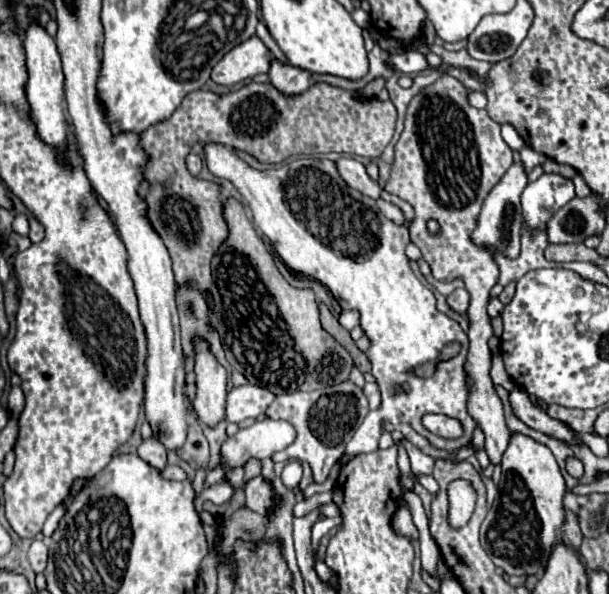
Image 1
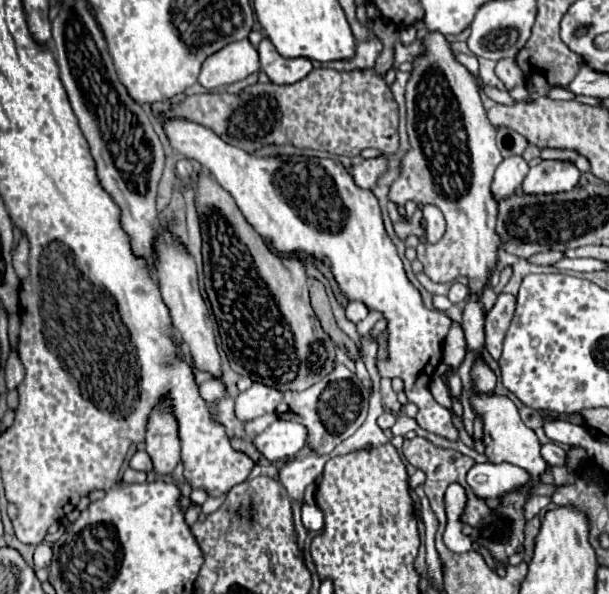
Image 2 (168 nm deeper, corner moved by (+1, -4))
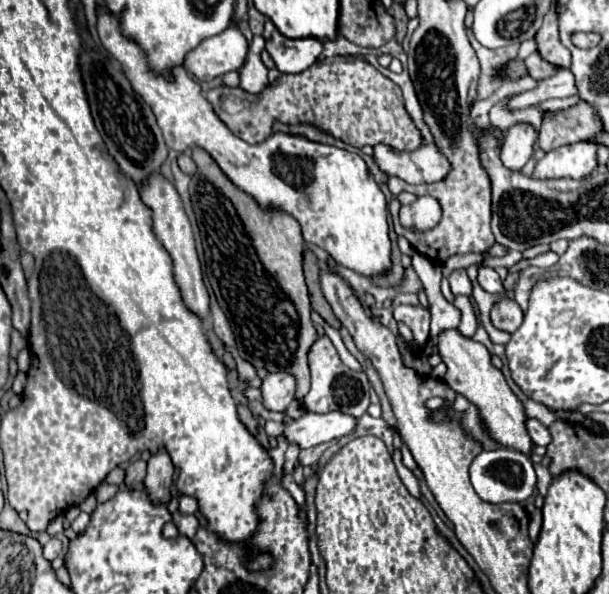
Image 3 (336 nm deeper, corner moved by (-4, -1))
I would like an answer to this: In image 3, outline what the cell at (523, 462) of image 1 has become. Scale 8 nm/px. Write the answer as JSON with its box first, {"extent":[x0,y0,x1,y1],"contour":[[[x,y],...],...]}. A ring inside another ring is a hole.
{"extent":[440,329,534,457],"contour":[[[450,329],[440,335],[440,357],[444,359],[444,363],[448,367],[444,383],[452,391],[464,395],[480,411],[480,419],[482,419],[486,433],[498,445],[516,449],[530,457],[534,451],[534,443],[526,429],[526,419],[528,419],[526,411],[522,407],[522,401],[512,393],[502,371],[490,363],[490,353],[486,351],[486,347],[476,343],[474,339],[462,337],[458,333],[458,329]]]}

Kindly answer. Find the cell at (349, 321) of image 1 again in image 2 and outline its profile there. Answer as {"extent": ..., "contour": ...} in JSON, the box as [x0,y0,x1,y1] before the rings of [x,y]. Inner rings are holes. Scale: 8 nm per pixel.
{"extent":[345,302,369,322],"contour":[[[349,302],[349,306],[345,310],[347,310],[347,318],[351,322],[361,322],[369,312],[367,306],[363,306],[363,302]]]}

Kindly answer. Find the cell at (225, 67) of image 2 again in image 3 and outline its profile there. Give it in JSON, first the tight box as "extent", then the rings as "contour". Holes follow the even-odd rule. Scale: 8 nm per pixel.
{"extent":[184,25,248,81],"contour":[[[236,25],[228,27],[228,31],[206,39],[188,53],[184,67],[192,71],[192,75],[200,81],[212,81],[230,71],[238,71],[248,55],[248,41],[238,31]]]}

